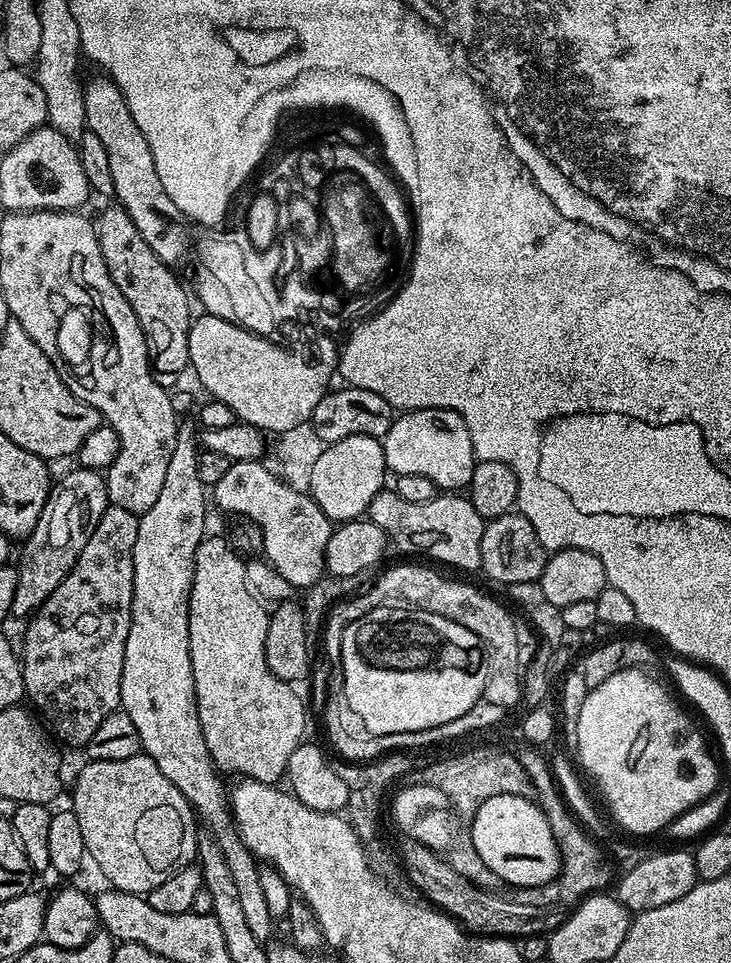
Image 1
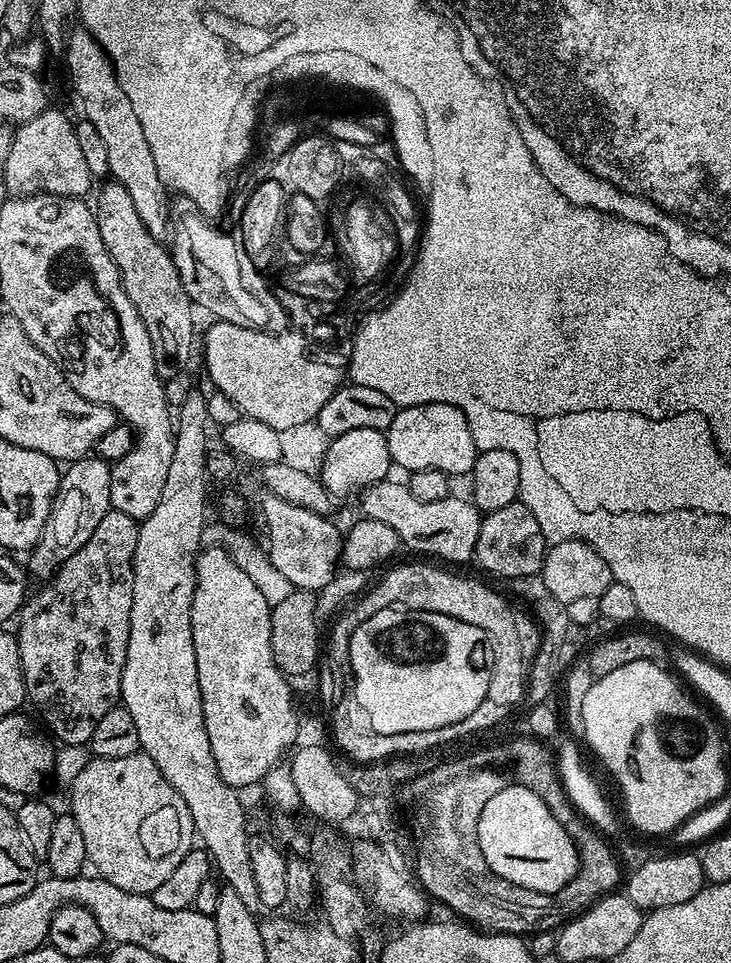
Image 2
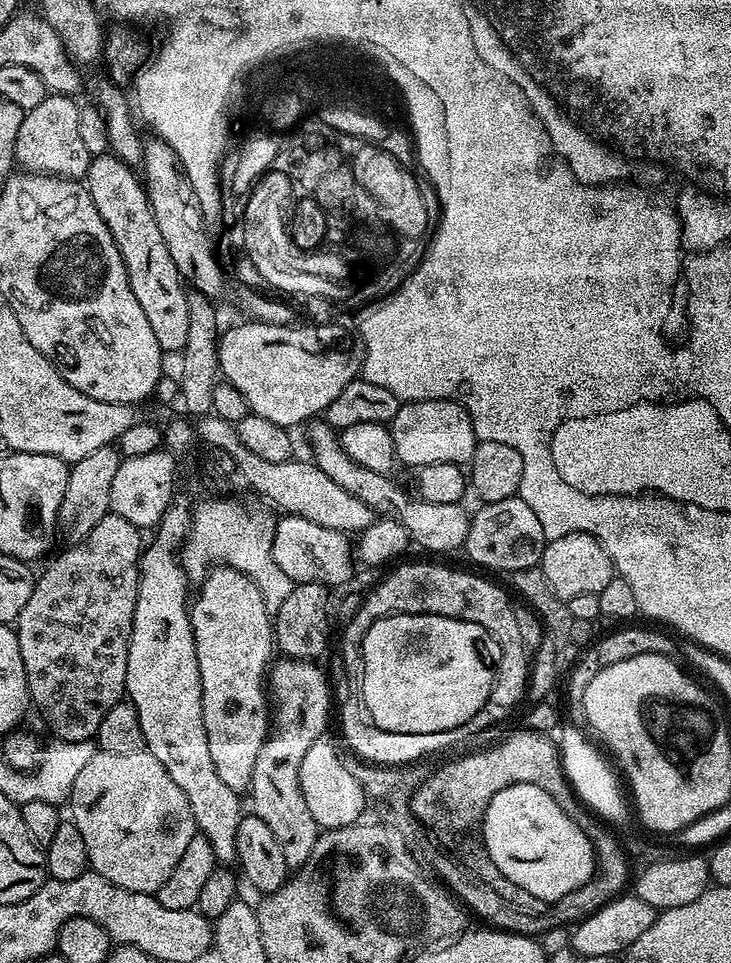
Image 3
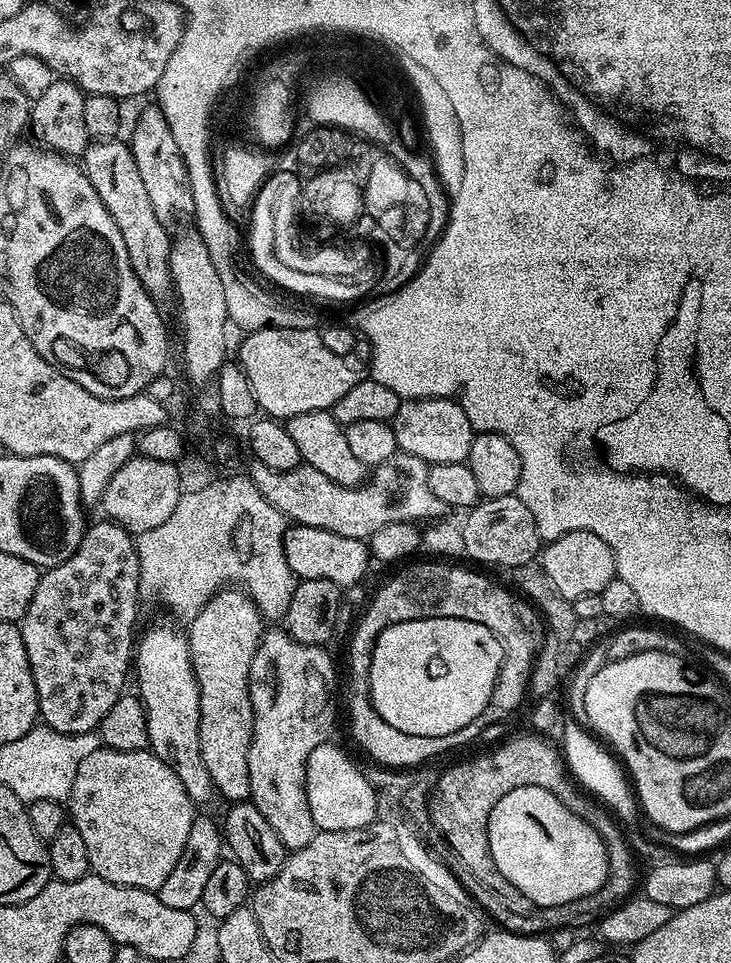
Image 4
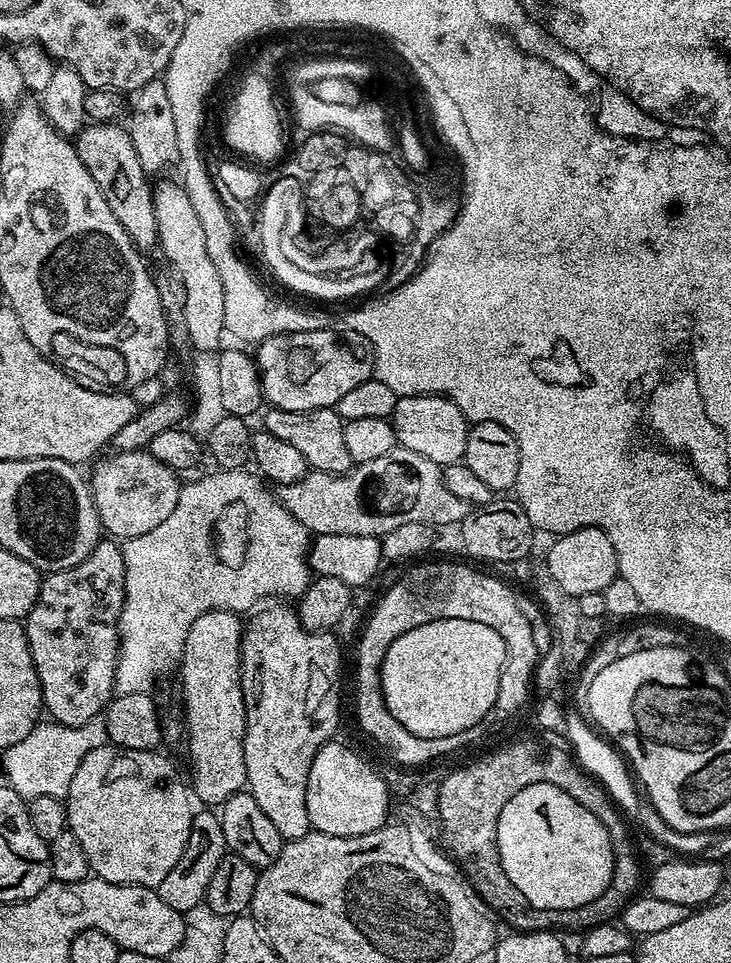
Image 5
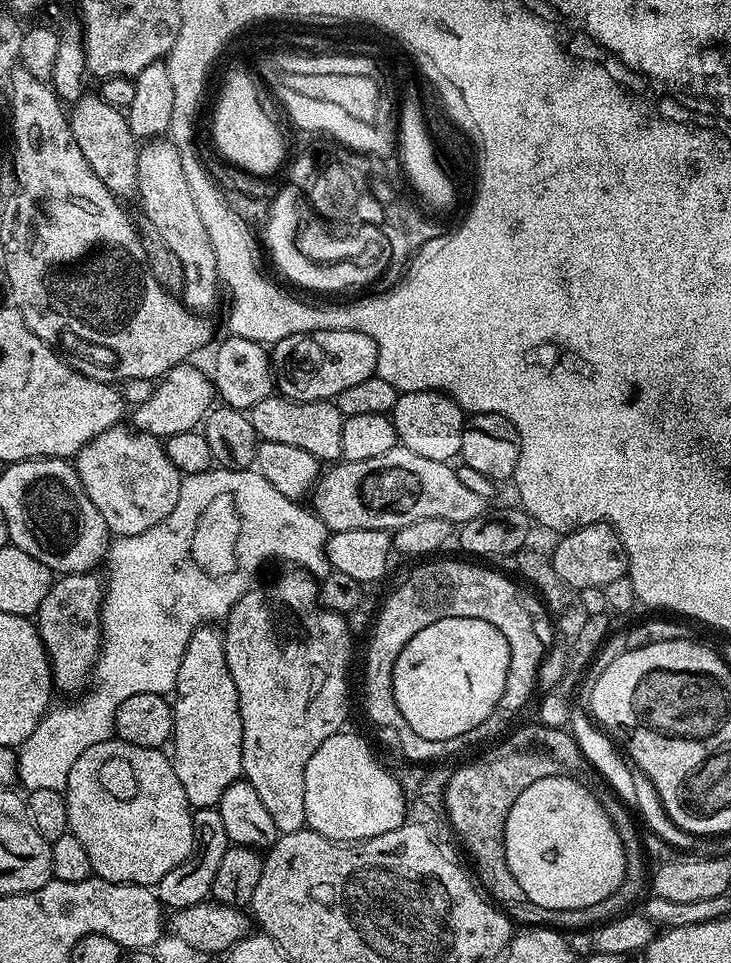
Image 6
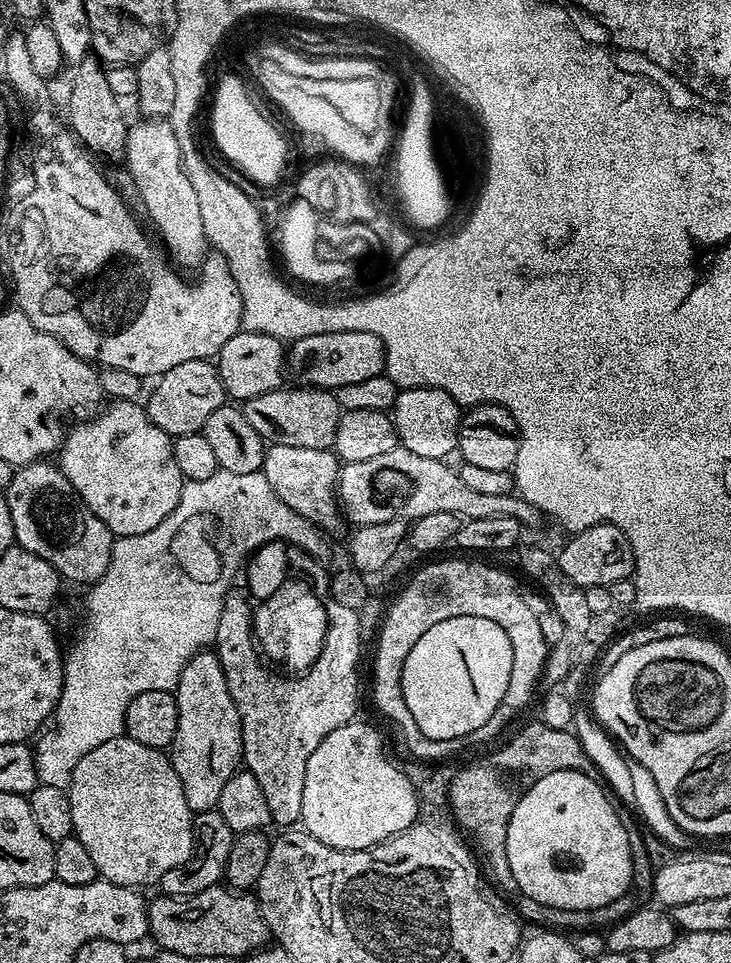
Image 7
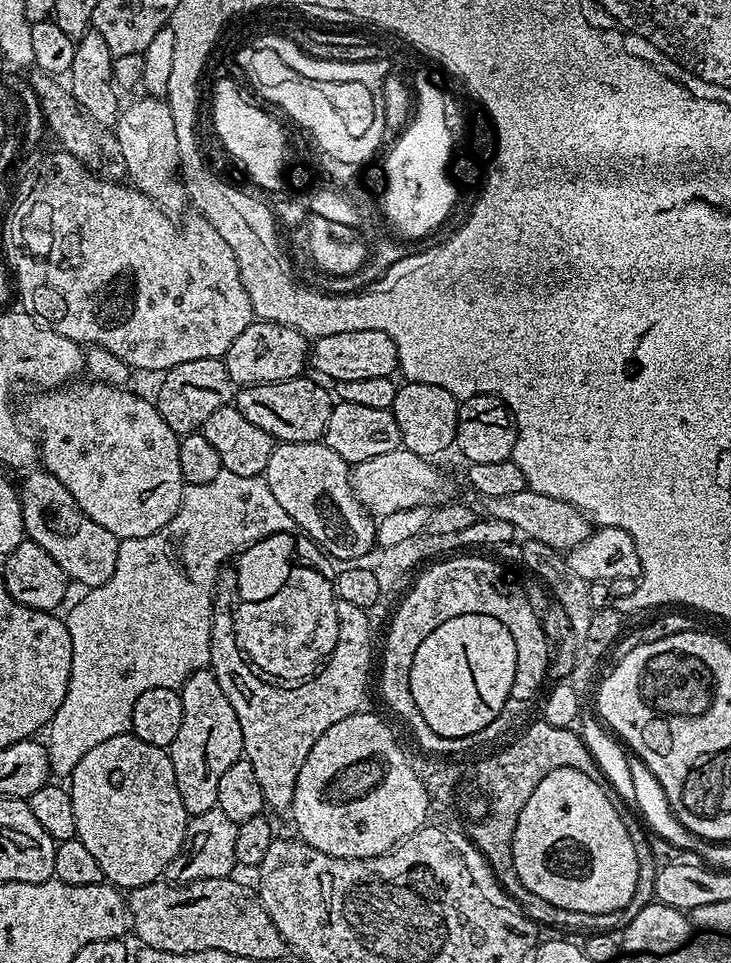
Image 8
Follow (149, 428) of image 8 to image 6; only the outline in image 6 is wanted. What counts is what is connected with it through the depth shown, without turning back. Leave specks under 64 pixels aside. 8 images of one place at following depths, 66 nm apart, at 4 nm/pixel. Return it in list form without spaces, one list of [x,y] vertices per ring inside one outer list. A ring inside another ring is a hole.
[[[120,424],[116,425],[87,443],[76,454],[74,467],[90,502],[98,506],[98,514],[102,514],[113,537],[142,534],[150,530],[150,526],[158,526],[158,522],[162,522],[166,514],[170,514],[170,510],[174,510],[175,504],[178,503],[182,474],[176,469],[174,462],[166,458],[164,445],[157,436],[146,435]]]

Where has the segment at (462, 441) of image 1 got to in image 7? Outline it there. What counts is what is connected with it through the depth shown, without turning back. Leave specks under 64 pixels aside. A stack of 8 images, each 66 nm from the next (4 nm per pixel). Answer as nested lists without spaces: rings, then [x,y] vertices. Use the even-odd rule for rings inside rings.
[[[405,388],[397,391],[396,401],[390,409],[390,415],[396,427],[396,438],[399,447],[410,450],[414,454],[422,454],[422,458],[434,458],[444,460],[448,455],[457,451],[460,442],[460,418],[462,415],[461,405],[457,404],[446,390],[437,388]]]

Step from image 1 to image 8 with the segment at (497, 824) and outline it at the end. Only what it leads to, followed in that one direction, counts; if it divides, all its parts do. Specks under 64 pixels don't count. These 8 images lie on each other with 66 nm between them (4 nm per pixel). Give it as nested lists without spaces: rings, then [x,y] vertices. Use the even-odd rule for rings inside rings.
[[[573,768],[546,774],[543,783],[539,783],[534,794],[530,794],[530,802],[522,806],[512,839],[512,861],[522,886],[526,886],[526,890],[534,890],[538,898],[546,898],[546,902],[562,910],[582,914],[622,910],[630,898],[634,898],[634,890],[638,886],[638,854],[634,854],[630,830],[626,830],[622,822],[621,809],[616,808],[617,801],[610,795],[609,789],[596,779],[595,775],[587,776]]]

